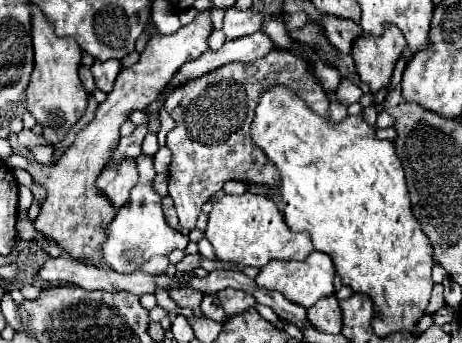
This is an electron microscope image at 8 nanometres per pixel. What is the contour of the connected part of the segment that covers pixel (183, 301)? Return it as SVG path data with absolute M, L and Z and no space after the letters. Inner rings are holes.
M183 287L183 289L173 289L173 291L169 291L169 295L171 295L171 299L173 299L179 307L189 307L189 309L195 311L195 317L201 317L199 303L201 303L201 299L203 299L203 293Z

